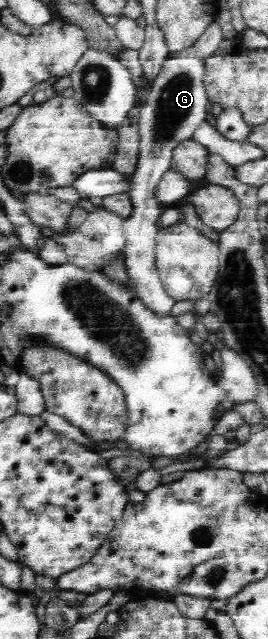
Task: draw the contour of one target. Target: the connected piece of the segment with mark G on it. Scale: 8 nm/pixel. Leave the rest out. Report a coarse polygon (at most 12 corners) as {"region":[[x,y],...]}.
{"region":[[213,19],[165,60],[138,109],[138,158],[123,222],[127,272],[155,316],[176,301],[156,271],[154,191],[173,149],[205,122]]}

